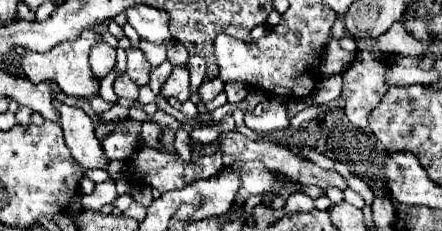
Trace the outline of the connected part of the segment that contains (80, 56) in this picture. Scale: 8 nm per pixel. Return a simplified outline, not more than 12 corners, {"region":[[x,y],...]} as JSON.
{"region":[[99,35],[79,39],[49,53],[27,51],[23,73],[31,83],[57,81],[73,97],[99,93],[89,49]]}

